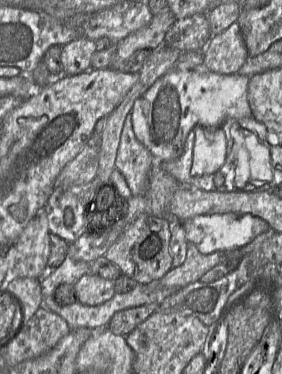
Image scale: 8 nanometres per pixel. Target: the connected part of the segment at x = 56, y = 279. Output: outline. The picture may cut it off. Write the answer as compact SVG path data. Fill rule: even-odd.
M69 255L63 263L48 270L40 279L43 297L53 296L55 289L63 283L75 284L83 275L91 274L91 266L87 262L75 260Z

